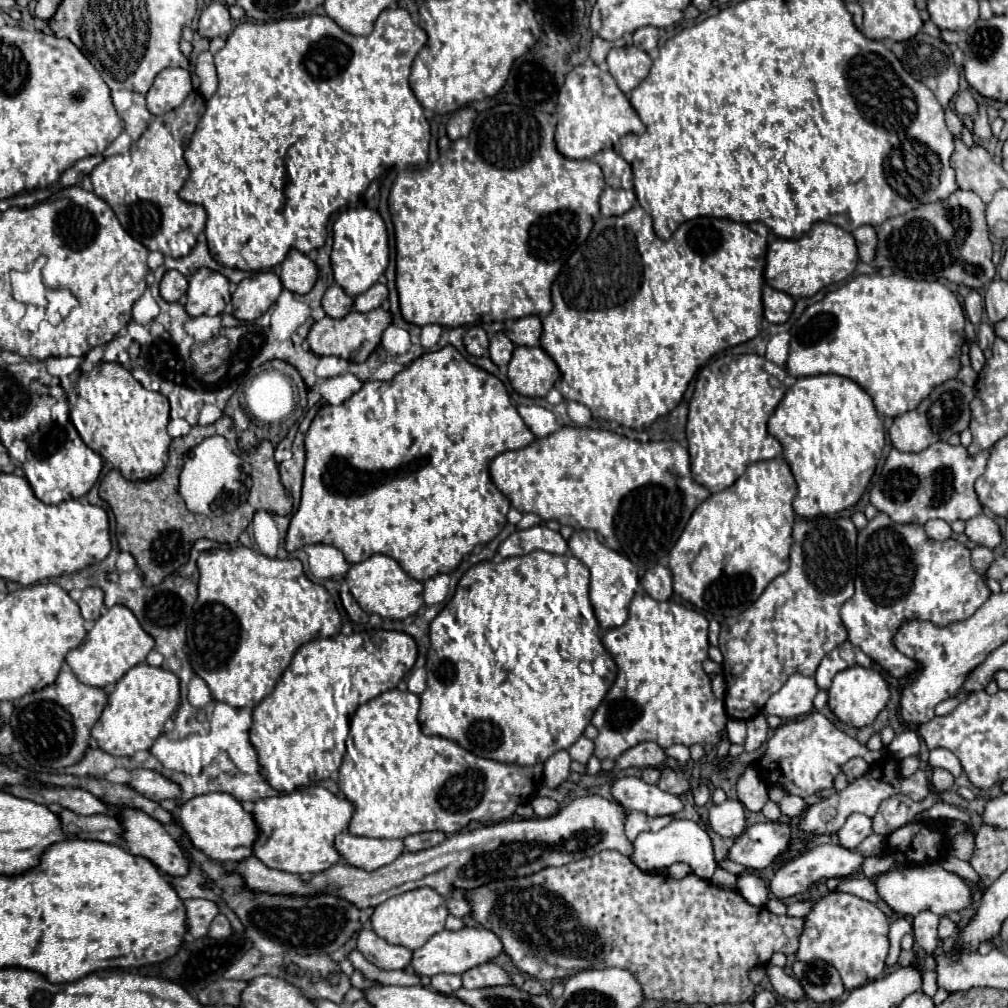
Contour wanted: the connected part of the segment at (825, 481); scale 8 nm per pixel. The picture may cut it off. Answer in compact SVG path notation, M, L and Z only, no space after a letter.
M841 375L799 377L771 415L767 431L783 445L783 457L799 487L793 509L805 519L855 505L885 445L885 427L873 399L861 385Z

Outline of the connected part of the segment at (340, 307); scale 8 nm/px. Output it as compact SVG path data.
M331 285L323 295L323 311L329 317L341 319L353 309L353 297L349 297L339 285Z

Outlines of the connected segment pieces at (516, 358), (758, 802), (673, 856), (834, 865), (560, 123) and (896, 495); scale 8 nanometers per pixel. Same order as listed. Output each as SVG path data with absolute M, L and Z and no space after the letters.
M515 347L507 377L519 395L545 397L561 373L541 347Z
M747 765L745 773L741 775L741 779L737 783L737 795L739 795L739 801L749 811L761 811L761 807L769 799L767 787L763 785L763 781L759 781L759 773L755 773L755 769L751 769L751 765Z
M675 819L673 823L669 823L667 827L663 827L657 833L639 833L639 837L635 841L631 841L633 845L633 855L631 861L643 869L643 871L655 871L655 869L667 869L677 861L689 863L691 871L703 879L711 879L715 869L717 869L717 861L713 857L713 845L711 839L707 835L707 831L695 823L695 821L687 821L687 819Z
M825 843L825 845L819 845L819 847L813 847L811 851L807 851L805 855L785 863L773 877L771 881L771 893L779 899L787 899L787 897L795 897L795 895L801 895L801 893L807 893L809 887L817 885L821 879L831 879L831 877L841 877L841 875L851 875L855 873L861 863L863 863L865 857L861 857L859 853L855 851L849 851L837 843Z
M593 63L579 65L565 77L556 103L556 115L555 143L559 153L569 159L591 159L601 149L611 147L611 131L619 137L625 133L645 133L645 125L631 107L629 99L617 87L611 73L601 71Z
M937 441L921 453L891 449L877 483L869 491L869 503L877 511L887 513L895 523L925 525L929 519L943 519L947 523L957 519L967 521L983 513L973 485L983 473L989 455L986 450L976 457L967 457L963 445L951 445L947 441Z

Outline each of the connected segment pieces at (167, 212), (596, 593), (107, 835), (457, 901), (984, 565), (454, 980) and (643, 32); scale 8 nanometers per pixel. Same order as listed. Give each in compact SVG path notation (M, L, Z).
M191 91L181 107L177 107L175 111L157 115L149 123L147 131L131 145L131 151L129 151L131 157L107 157L101 165L97 165L91 171L91 181L93 181L95 195L109 203L109 207L115 211L115 215L117 215L119 223L123 225L123 229L133 239L141 241L149 251L161 251L165 257L185 257L195 247L197 235L205 227L203 207L187 203L177 195L179 189L183 187L183 181L187 179L187 173L189 173L187 163L183 159L183 153L189 145L191 135L195 133L197 123L203 117L203 113L205 113L205 99L201 97L199 91Z
M575 531L569 539L569 549L571 555L575 555L577 559L581 559L589 571L591 571L591 585L589 585L589 597L591 597L591 605L595 611L595 617L599 621L599 625L603 629L611 629L611 627L619 627L627 621L629 617L629 603L631 597L635 595L635 589L639 585L637 581L637 567L623 555L619 555L617 551L609 549L607 545L603 545L595 531Z
M63 811L59 817L61 817L63 831L73 835L73 837L95 839L95 841L115 843L115 845L125 845L123 825L115 817L109 817L109 815L79 817L73 811Z
M453 895L453 897L447 899L447 909L449 909L451 915L455 915L459 919L463 919L465 915L469 915L469 911L471 911L469 903L463 897L459 897L459 895Z
M975 547L971 551L971 559L973 559L973 569L979 575L983 575L991 567L991 561L995 559L995 553L991 549L987 549L987 547Z
M445 973L435 975L435 977L431 977L431 987L439 993L451 995L457 989L461 989L461 975L445 975Z
M641 27L633 33L633 45L637 49L651 51L651 49L657 47L657 41L659 41L659 35L657 35L655 27Z

